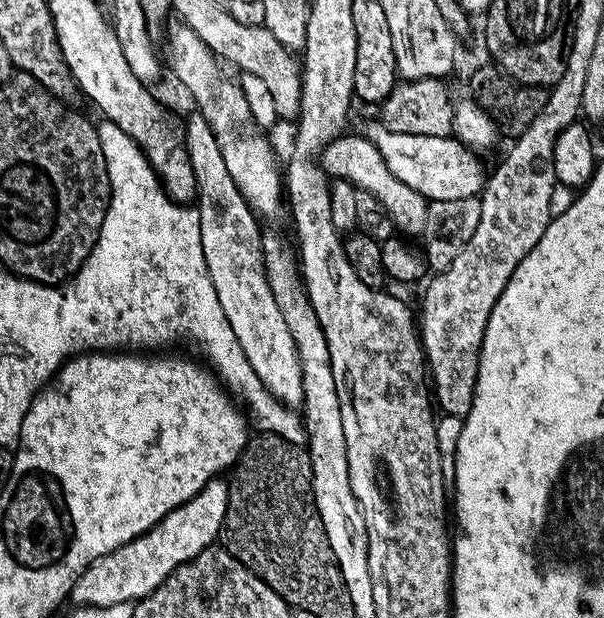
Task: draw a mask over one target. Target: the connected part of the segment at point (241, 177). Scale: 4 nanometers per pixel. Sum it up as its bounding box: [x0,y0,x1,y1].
[167,23,283,217]

